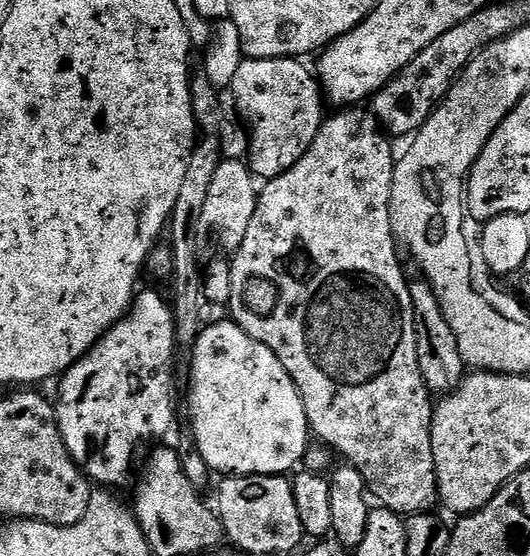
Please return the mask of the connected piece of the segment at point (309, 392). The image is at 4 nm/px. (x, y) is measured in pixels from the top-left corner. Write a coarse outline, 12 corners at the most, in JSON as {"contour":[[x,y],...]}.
{"contour":[[362,107],[261,186],[248,335],[399,515],[439,504],[390,196]]}

